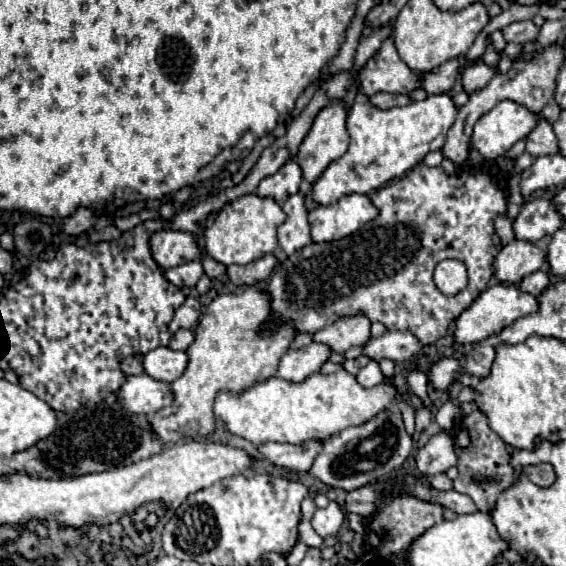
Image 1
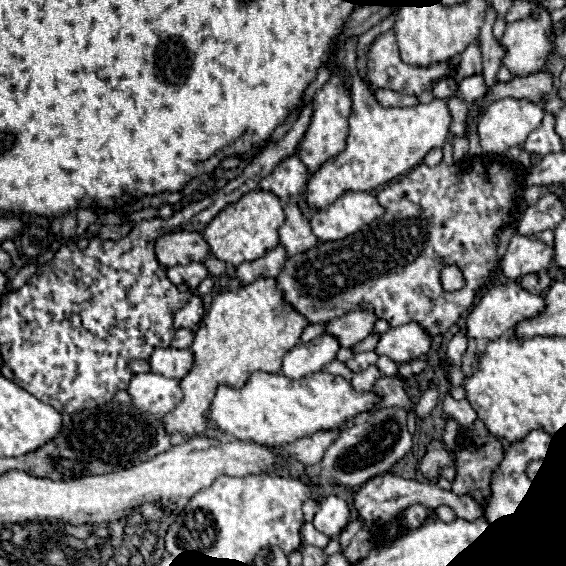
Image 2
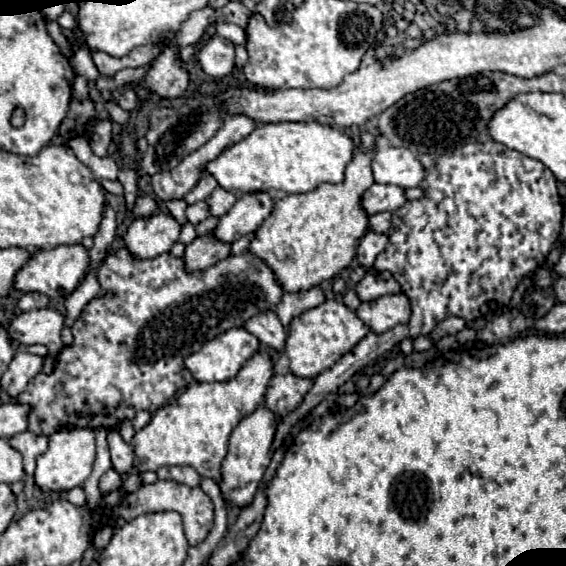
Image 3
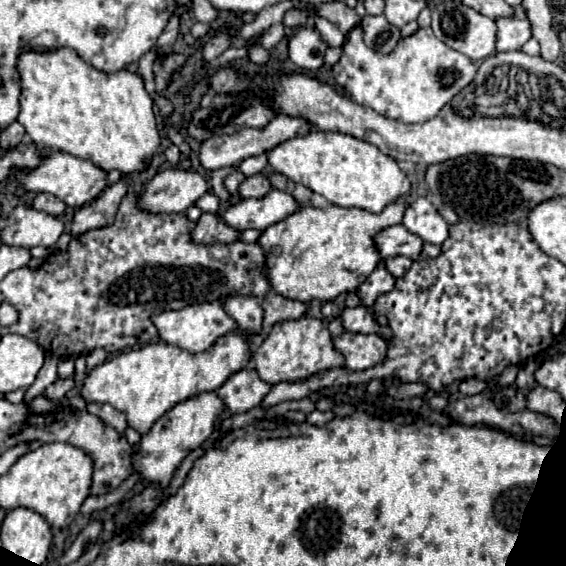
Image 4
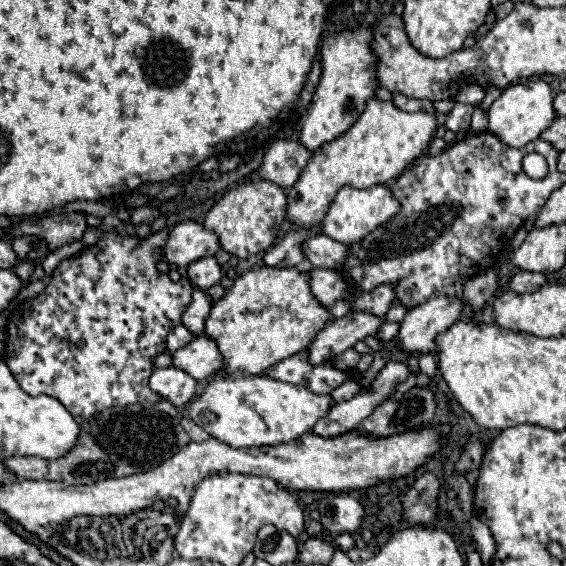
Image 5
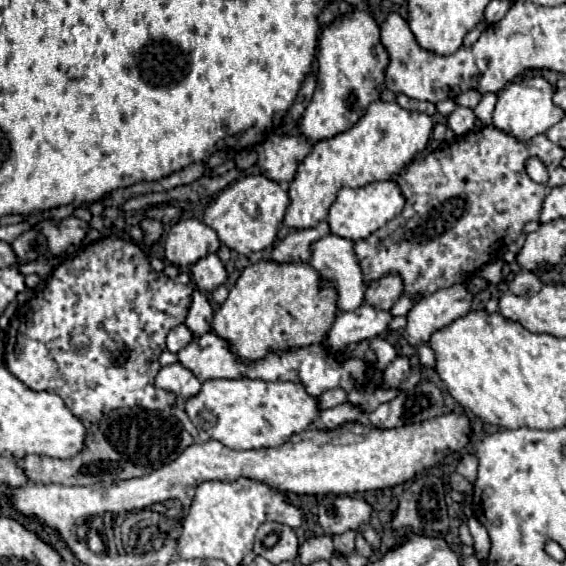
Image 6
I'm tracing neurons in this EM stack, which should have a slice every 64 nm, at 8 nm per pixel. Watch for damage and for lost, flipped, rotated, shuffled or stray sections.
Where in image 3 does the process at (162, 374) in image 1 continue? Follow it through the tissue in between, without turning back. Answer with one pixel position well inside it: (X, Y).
(378, 198)

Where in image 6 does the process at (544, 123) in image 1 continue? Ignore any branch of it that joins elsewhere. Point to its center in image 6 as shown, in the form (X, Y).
(565, 134)

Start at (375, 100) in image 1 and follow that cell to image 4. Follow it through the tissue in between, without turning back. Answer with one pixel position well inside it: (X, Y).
(113, 416)

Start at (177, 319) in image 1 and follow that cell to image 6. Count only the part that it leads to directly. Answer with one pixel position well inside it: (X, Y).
(198, 322)

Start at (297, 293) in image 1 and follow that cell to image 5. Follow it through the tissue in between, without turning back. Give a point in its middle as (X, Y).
(459, 209)

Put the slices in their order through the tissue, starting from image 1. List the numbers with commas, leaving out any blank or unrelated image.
1, 2, 3, 4, 5, 6

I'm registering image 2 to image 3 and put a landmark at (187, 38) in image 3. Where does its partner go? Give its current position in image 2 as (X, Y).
(363, 534)

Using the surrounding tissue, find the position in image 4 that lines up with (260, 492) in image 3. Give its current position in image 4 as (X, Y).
(180, 466)

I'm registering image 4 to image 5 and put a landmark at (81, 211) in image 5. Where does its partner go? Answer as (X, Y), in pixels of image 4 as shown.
(450, 417)

